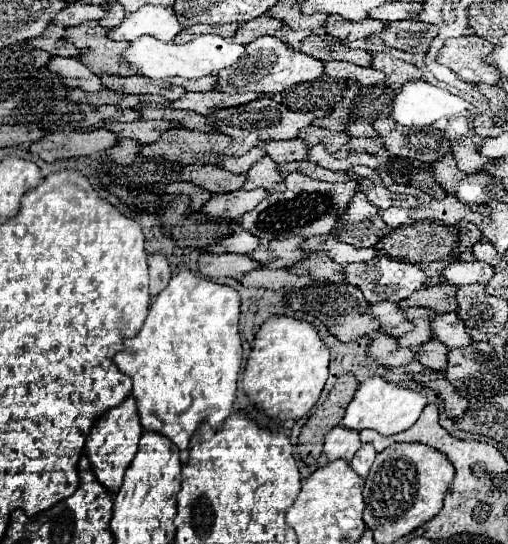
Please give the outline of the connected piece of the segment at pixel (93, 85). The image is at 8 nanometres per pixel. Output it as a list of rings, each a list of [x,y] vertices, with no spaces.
[[[55,56],[47,62],[47,70],[59,74],[67,88],[81,88],[85,92],[101,90],[101,80],[87,66],[83,66],[77,58],[61,58]]]

